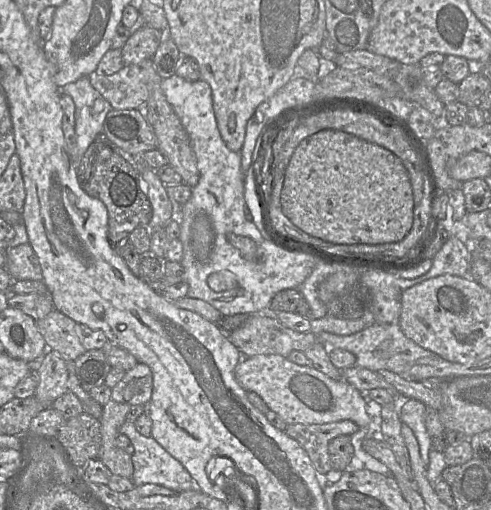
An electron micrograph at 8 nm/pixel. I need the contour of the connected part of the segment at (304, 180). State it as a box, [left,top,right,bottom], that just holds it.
[281,130,414,244]

